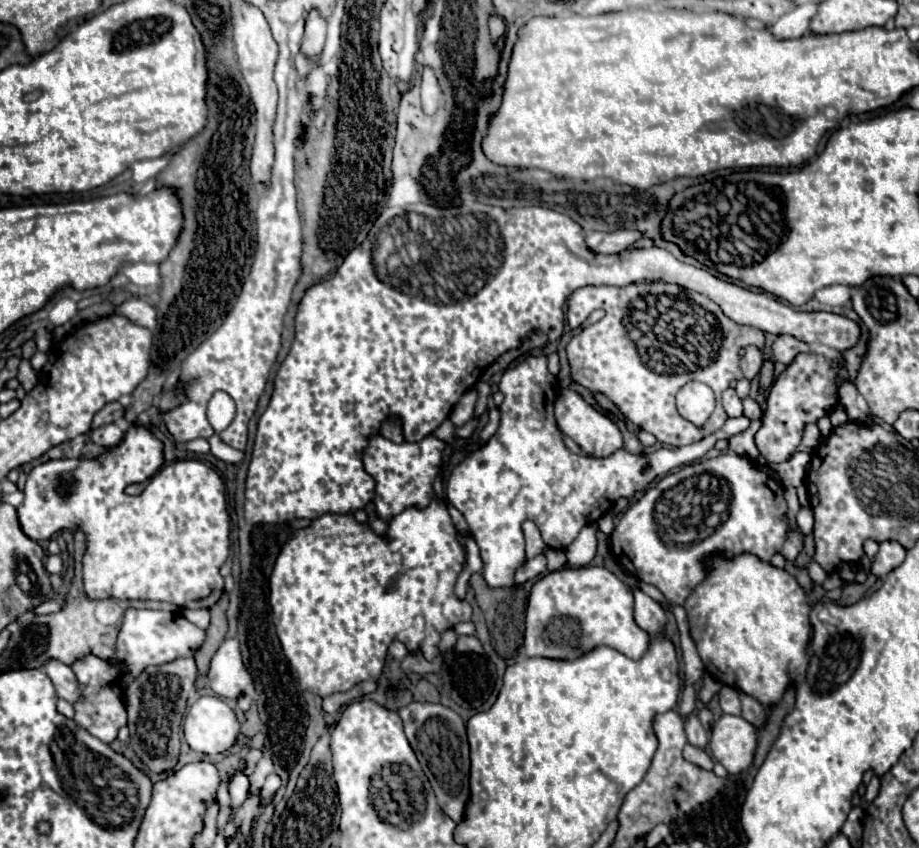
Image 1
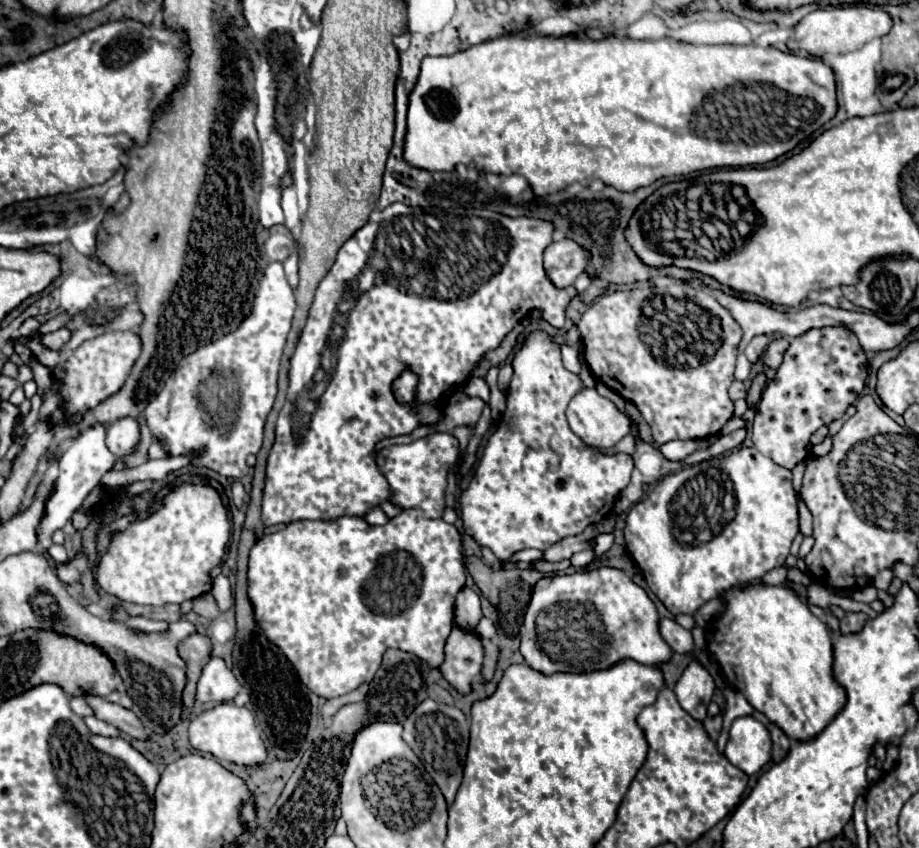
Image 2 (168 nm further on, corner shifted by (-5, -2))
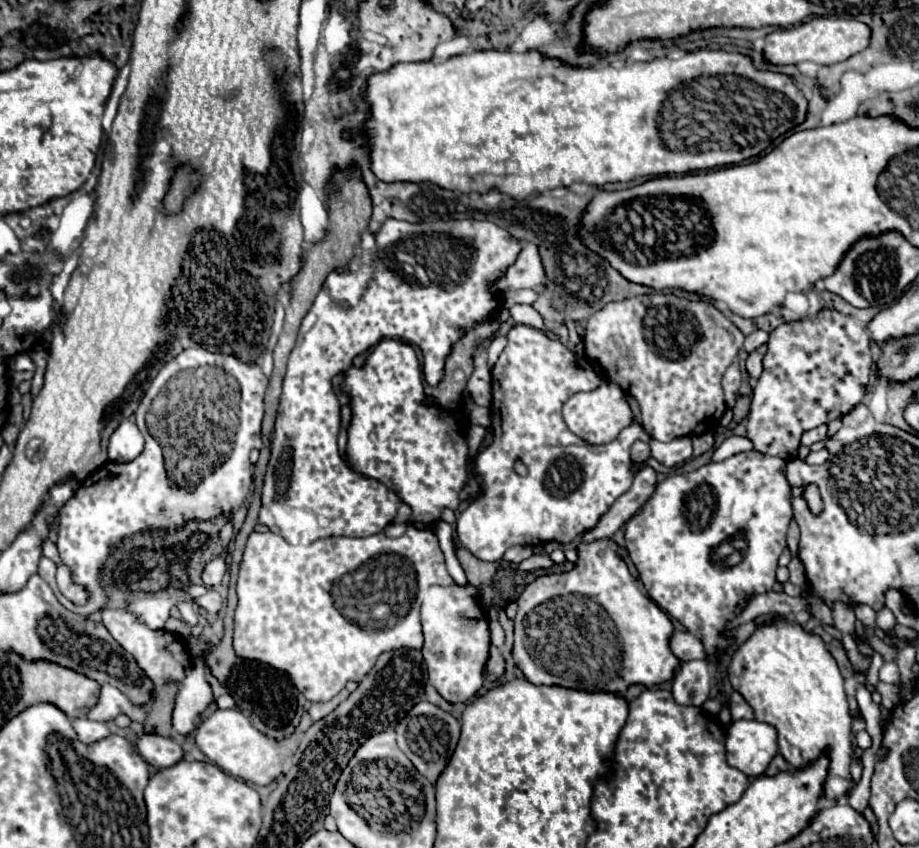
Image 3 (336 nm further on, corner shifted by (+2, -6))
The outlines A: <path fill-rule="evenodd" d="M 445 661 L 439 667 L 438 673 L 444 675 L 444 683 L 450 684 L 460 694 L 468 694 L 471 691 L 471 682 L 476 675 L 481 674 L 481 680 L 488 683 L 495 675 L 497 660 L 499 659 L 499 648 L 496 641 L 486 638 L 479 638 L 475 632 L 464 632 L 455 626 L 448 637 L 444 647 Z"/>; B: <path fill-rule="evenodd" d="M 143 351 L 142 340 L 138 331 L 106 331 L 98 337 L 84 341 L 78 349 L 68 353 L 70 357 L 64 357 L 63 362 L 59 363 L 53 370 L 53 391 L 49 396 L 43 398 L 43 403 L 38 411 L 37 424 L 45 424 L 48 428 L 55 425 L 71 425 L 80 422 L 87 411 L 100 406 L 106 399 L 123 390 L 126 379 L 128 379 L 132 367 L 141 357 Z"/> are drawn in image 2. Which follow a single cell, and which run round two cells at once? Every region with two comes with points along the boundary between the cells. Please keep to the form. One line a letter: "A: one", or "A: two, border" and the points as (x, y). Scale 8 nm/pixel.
A: two, border (480, 638), (479, 641), (482, 647), (481, 673)
B: one

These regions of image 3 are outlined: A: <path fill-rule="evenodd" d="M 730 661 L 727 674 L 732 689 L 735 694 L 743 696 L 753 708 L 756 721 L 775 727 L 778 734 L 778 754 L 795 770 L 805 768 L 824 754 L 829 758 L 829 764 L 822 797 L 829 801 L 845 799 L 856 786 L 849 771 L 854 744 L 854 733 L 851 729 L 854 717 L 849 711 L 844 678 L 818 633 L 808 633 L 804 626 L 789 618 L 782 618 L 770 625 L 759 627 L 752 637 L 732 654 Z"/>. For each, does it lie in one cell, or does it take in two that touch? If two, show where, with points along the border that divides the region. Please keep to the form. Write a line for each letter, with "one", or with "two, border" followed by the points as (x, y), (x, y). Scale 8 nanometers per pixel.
A: one

